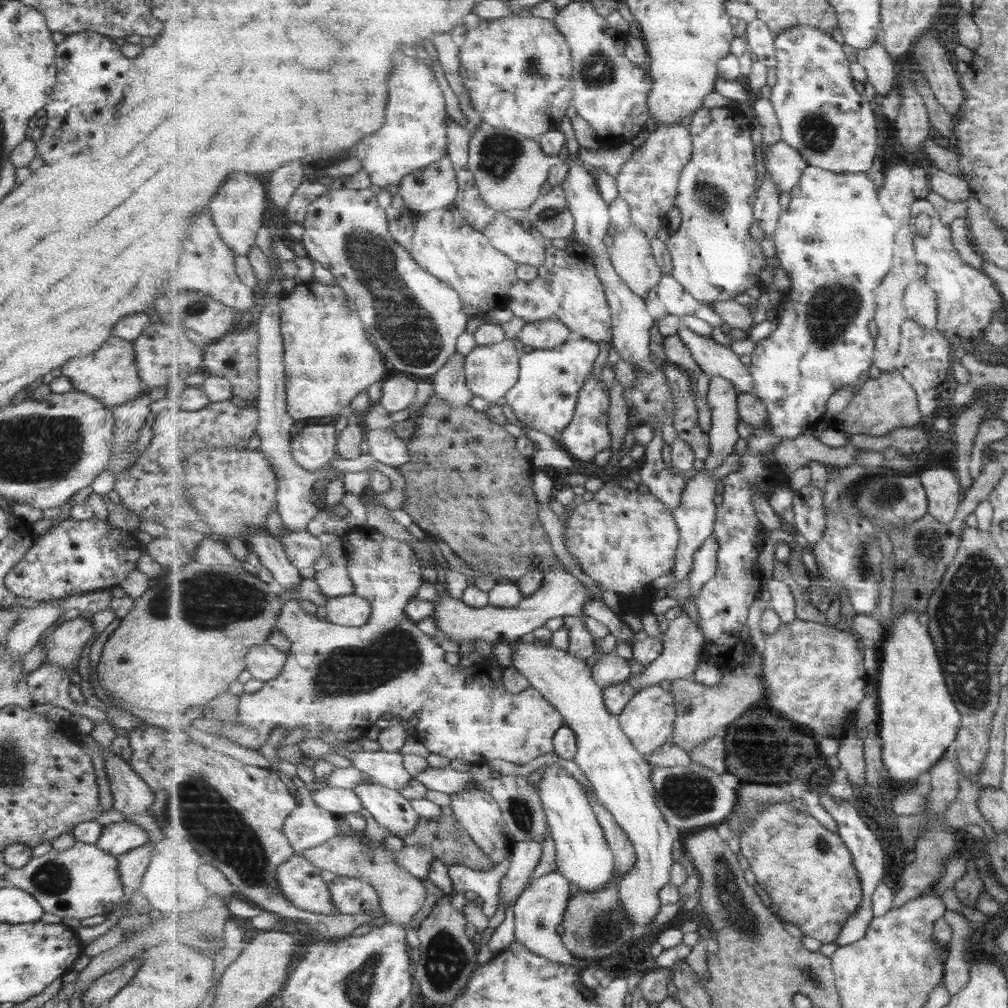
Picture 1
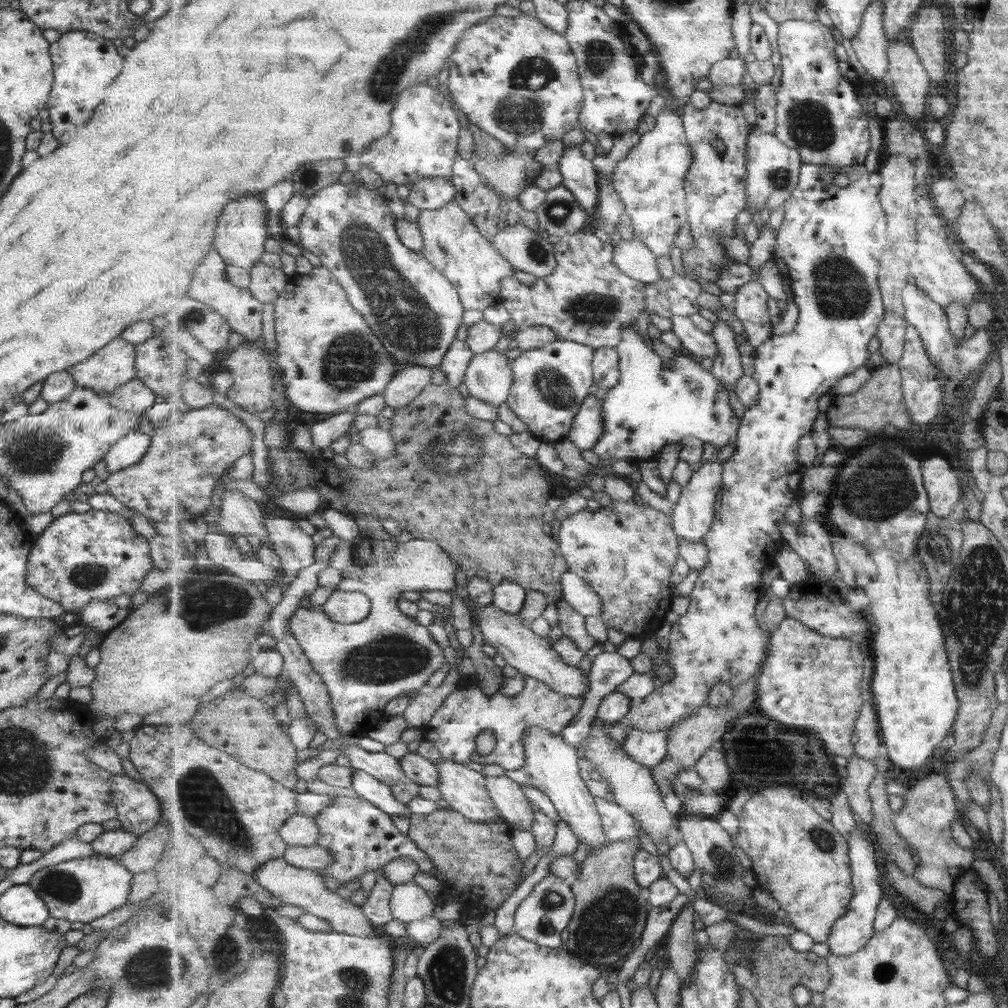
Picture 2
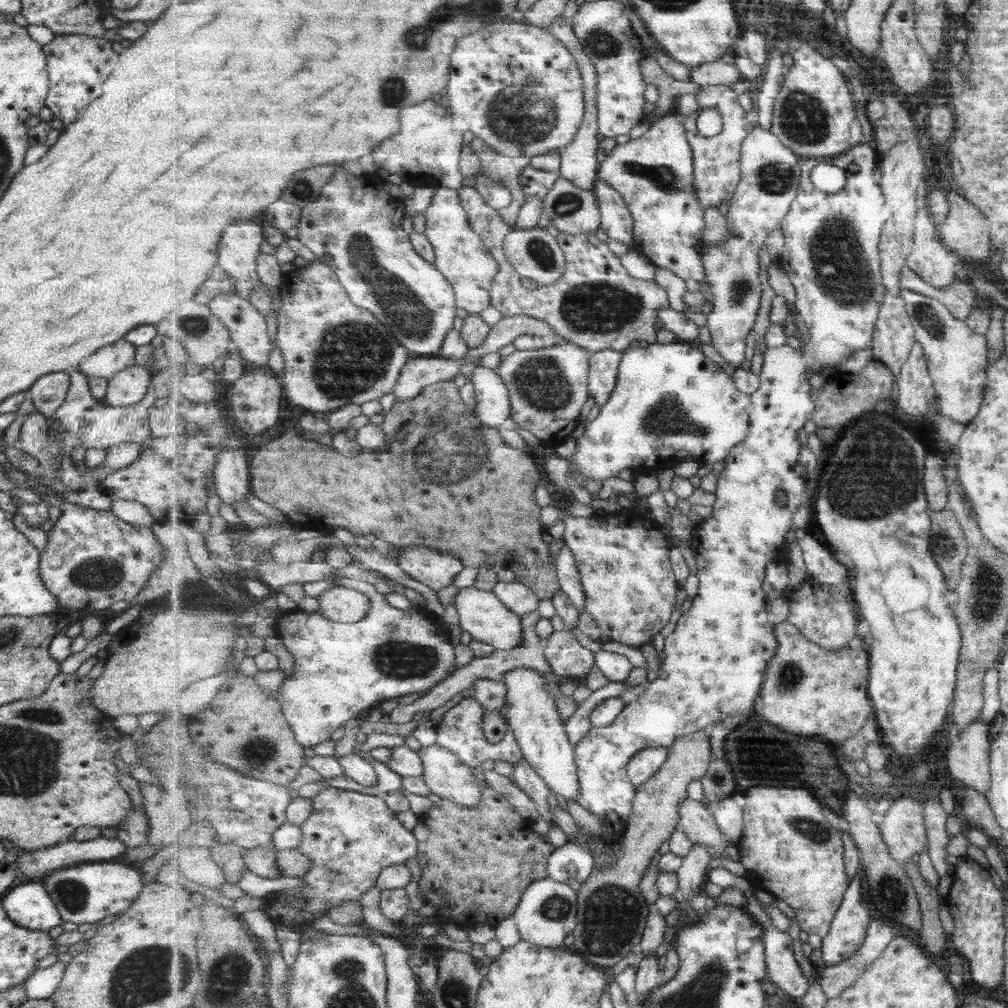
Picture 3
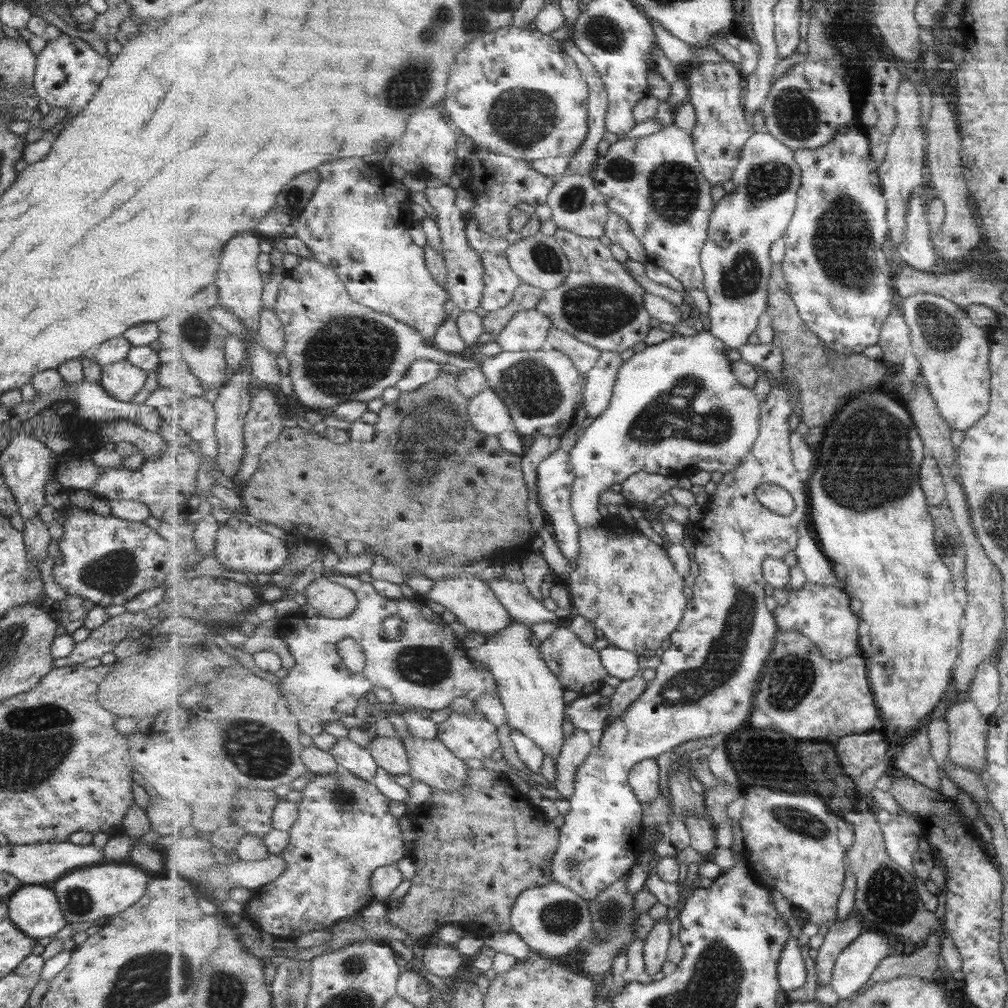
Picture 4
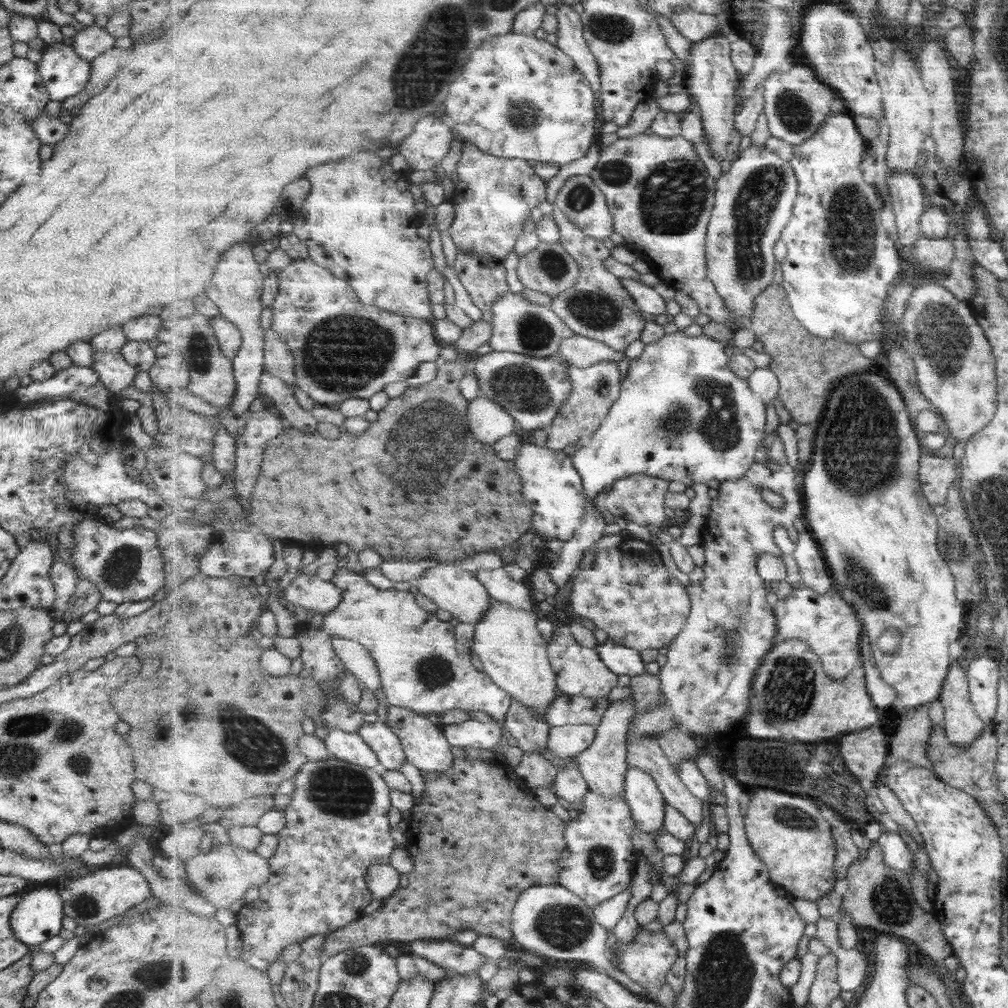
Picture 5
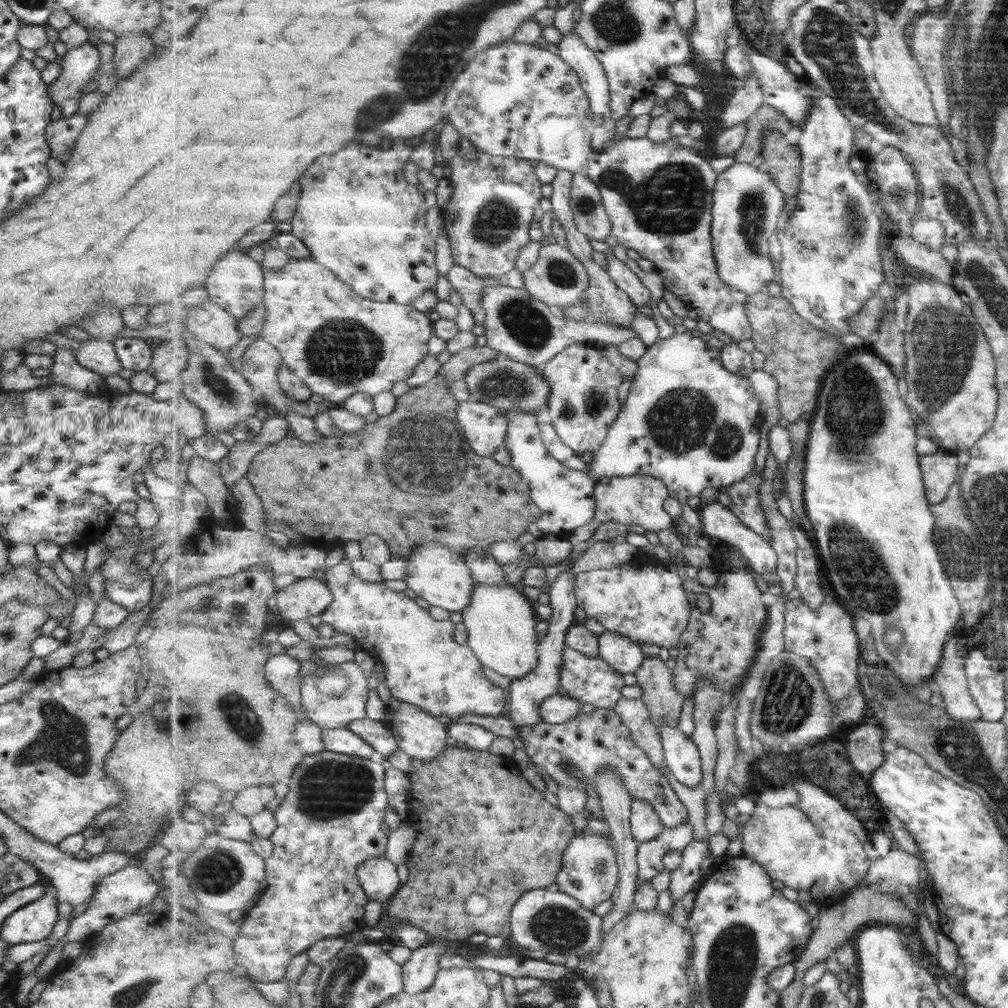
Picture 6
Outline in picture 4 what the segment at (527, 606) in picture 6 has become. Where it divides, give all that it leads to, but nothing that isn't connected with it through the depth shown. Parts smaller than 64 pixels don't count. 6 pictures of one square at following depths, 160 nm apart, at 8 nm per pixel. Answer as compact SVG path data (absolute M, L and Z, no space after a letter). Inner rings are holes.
M513 619L506 629L487 637L485 644L468 649L469 658L486 664L496 678L509 726L531 737L543 749L545 759L549 757L556 762L566 741L563 720L566 719L569 693L542 657L529 624Z

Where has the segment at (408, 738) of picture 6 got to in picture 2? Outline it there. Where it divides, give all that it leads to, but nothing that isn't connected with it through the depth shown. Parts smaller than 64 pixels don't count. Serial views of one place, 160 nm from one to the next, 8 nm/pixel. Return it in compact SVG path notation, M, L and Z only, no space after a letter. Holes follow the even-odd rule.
M441 758L436 765L440 772L438 787L450 808L475 824L493 824L503 818L481 771L477 772L453 759Z

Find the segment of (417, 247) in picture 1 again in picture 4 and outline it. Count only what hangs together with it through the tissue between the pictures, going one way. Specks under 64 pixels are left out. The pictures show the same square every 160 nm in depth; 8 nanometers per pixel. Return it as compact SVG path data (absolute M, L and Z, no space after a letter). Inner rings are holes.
M446 184L436 188L425 188L423 191L425 192L430 206L437 212L436 220L441 231L442 245L444 246L443 256L448 270L446 289L448 290L450 300L461 311L473 311L477 306L481 306L481 301L484 297L485 267L479 253L473 250L473 247L469 244L464 212L461 212L461 210L455 206L457 192Z

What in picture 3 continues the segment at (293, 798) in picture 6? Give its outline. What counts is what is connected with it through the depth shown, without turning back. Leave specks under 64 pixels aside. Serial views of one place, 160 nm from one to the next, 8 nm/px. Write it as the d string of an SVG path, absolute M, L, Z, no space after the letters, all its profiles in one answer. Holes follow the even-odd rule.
M325 787L313 798L313 812L310 818L301 826L303 842L298 850L312 860L313 868L302 877L307 883L306 889L290 890L278 903L270 907L265 904L265 912L273 922L290 924L292 931L301 932L311 927L315 920L327 915L327 912L347 900L361 900L367 890L377 885L381 872L396 864L403 864L410 858L419 856L419 845L413 832L407 830L395 812L391 812L382 796L362 794L358 791L343 790L343 788Z

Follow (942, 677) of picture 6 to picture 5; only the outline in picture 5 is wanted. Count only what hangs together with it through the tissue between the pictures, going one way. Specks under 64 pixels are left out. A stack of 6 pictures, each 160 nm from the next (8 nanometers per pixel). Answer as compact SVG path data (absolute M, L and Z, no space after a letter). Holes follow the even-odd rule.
M959 657L953 660L949 669L948 677L945 679L940 698L945 711L945 732L951 742L955 743L960 749L967 749L970 742L978 737L980 730L983 730L984 723L979 720L971 706L968 697L968 684L964 674L963 664L959 663Z

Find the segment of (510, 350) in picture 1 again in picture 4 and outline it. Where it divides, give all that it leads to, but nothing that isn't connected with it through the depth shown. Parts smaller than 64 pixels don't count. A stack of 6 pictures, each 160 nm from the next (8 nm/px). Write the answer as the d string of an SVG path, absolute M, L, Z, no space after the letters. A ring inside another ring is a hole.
M490 387L470 400L468 413L476 429L487 435L500 435L502 432L516 428L505 401Z

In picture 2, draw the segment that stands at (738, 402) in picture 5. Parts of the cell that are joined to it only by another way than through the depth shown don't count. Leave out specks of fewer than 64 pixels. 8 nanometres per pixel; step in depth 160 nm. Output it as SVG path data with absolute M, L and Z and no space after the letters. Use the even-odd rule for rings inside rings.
M636 321L625 327L621 336L621 343L616 347L620 355L621 379L613 389L609 390L604 398L605 434L594 446L597 458L603 459L605 464L597 465L595 472L610 472L613 464L619 461L643 462L653 459L655 454L663 450L669 442L681 443L684 438L694 436L702 442L710 442L716 449L738 441L741 418L735 416L735 410L729 400L727 388L721 386L721 381L711 371L705 370L703 364L687 353L677 354L673 359L665 362L656 354L653 343L647 337L635 332L633 328Z

